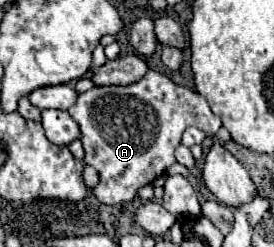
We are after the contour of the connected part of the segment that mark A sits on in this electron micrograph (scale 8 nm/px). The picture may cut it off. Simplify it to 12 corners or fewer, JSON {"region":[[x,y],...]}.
{"region":[[153,69],[93,87],[69,115],[105,205],[175,163],[187,127],[221,119]]}

